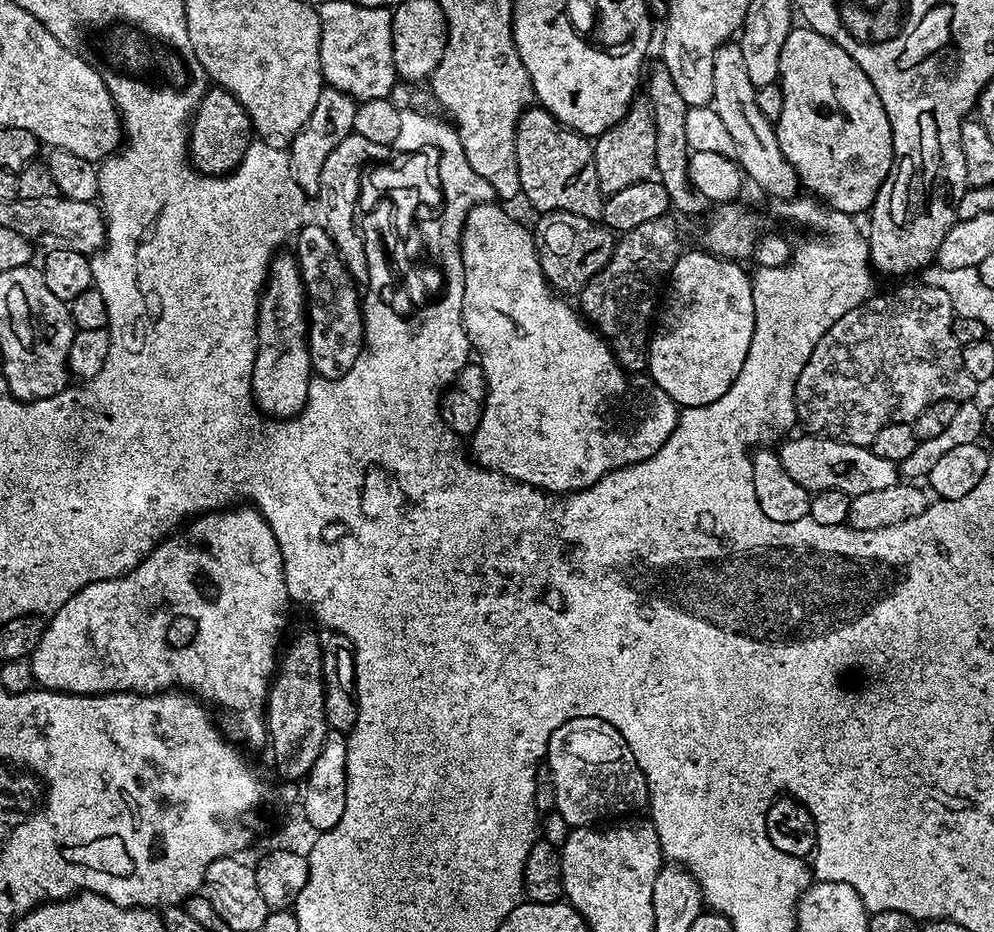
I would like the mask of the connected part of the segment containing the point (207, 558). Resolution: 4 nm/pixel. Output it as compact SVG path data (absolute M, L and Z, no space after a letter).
M236 506L231 510L206 512L185 523L182 530L161 540L156 549L125 576L86 586L78 590L78 594L74 594L74 598L70 598L66 606L53 612L37 648L31 654L32 673L41 689L49 692L77 692L80 696L97 696L103 692L159 694L169 690L183 690L213 709L220 708L220 728L225 724L260 724L260 719L265 717L265 709L268 707L268 689L272 686L272 678L278 667L280 635L283 634L284 623L288 620L287 614L284 613L288 604L290 605L290 597L284 577L282 550L274 538L274 530L270 530L259 509L253 506Z

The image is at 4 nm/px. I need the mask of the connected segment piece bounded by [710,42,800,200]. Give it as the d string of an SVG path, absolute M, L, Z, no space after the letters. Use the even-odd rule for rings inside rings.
M725 42L714 54L714 94L710 106L725 123L726 130L731 131L736 144L734 158L745 177L776 200L797 195L800 190L797 172L782 154L772 122L758 110L756 88L750 81L746 58L742 58L739 43Z

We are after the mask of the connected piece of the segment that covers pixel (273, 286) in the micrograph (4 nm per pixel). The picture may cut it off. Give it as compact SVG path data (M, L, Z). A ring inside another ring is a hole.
M272 274L265 280L256 319L257 354L252 371L252 396L260 412L269 417L294 417L308 401L308 383L314 375L308 349L308 309L304 280L298 274Z

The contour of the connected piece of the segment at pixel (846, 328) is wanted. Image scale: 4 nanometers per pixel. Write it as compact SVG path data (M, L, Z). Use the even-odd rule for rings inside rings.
M921 282L904 284L893 292L873 294L850 314L842 314L814 346L814 354L802 366L796 383L796 414L809 433L837 440L850 446L869 447L878 438L878 430L887 424L915 421L926 406L939 400L971 401L978 382L962 366L962 346L954 338L950 297L938 286Z

